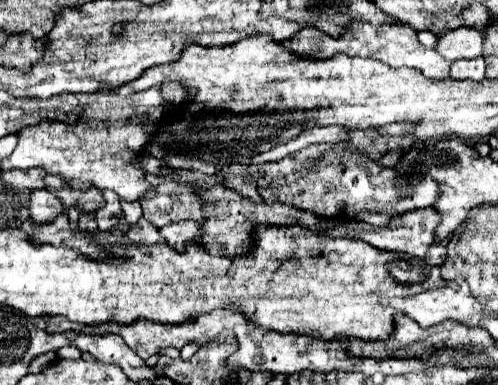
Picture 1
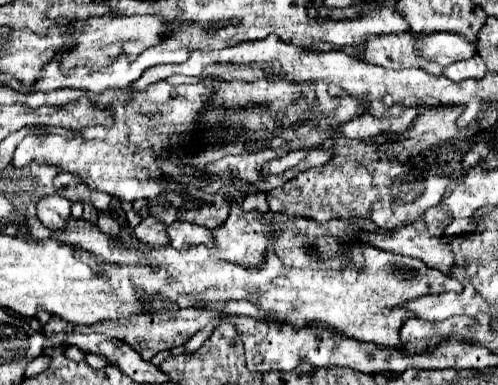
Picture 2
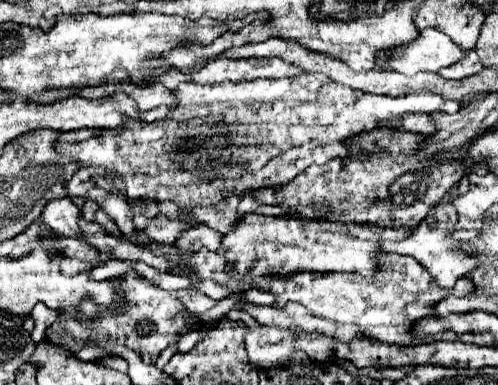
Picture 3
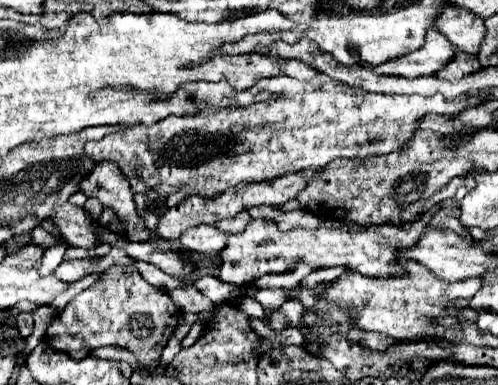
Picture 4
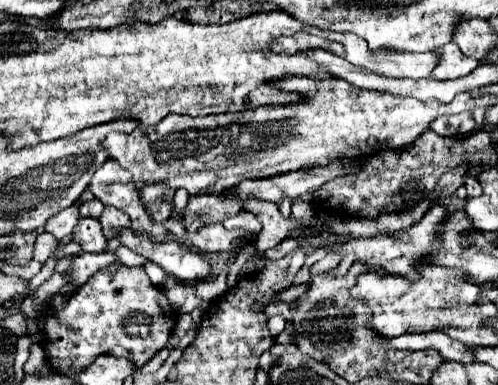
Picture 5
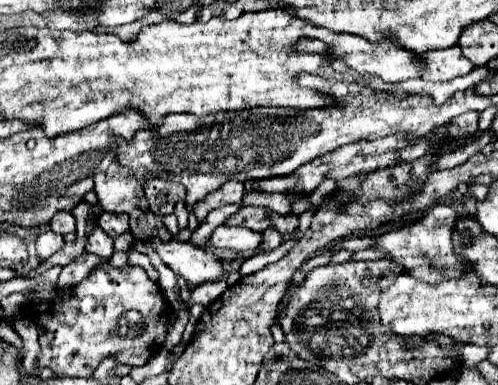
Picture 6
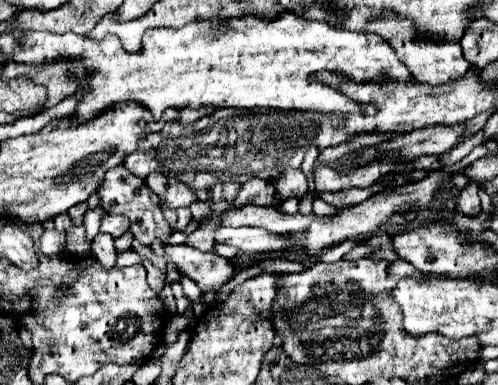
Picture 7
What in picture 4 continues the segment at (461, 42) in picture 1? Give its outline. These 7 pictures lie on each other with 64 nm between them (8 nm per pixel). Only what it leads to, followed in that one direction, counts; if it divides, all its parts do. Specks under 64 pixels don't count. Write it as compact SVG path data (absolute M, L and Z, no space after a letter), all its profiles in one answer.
M428 30L426 40L418 50L408 52L400 58L392 58L386 64L374 68L374 72L396 74L404 78L430 76L430 74L436 74L442 66L446 66L450 60L454 60L454 56L456 52L454 52L454 46L448 42L448 38L444 38L438 30Z

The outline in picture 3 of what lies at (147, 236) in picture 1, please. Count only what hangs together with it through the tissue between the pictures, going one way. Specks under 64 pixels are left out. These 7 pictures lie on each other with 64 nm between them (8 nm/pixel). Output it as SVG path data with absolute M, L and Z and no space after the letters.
M158 214L154 216L148 226L142 230L152 242L158 242L158 244L174 244L176 236L180 230L188 228L188 226L194 226L196 222L188 222L188 220L168 220L164 214Z

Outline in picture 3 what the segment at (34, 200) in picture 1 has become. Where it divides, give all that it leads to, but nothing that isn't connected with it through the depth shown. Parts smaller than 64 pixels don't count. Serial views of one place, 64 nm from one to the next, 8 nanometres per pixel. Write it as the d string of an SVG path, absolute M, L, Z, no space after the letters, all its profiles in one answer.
M58 198L52 200L44 206L42 210L42 220L48 228L52 228L56 234L60 236L72 236L72 238L80 238L80 230L78 230L78 218L80 218L80 210L74 206L74 202L70 198Z

